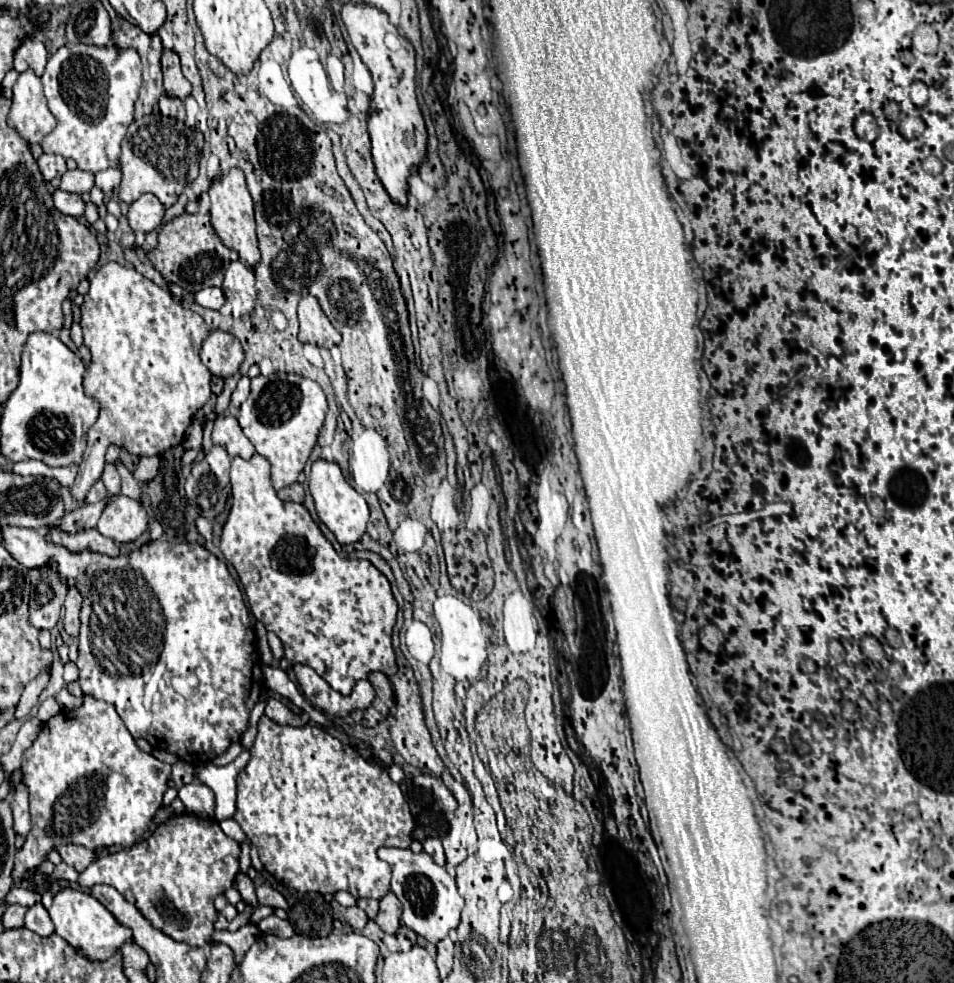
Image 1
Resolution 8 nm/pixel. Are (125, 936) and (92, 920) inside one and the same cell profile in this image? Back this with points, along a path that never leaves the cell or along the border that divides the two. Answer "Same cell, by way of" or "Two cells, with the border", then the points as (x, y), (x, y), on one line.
Same cell, by way of (102, 939)

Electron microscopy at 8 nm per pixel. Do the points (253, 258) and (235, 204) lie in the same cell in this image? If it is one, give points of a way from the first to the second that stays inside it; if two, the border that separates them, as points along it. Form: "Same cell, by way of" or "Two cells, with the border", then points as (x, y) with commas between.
Same cell, by way of (240, 231)

